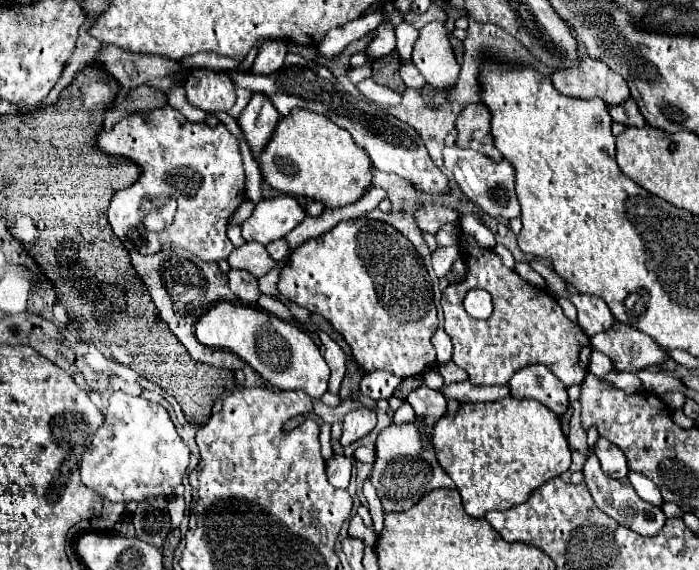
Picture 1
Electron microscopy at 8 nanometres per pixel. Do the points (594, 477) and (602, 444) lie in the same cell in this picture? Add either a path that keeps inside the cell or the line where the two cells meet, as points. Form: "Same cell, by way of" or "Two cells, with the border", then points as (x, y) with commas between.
Two cells, with the border (592, 452), (597, 455), (597, 458), (599, 458), (600, 465), (601, 468), (604, 470), (604, 473), (606, 475), (609, 475), (611, 478), (619, 480)

